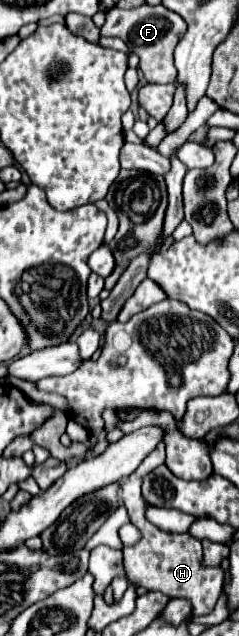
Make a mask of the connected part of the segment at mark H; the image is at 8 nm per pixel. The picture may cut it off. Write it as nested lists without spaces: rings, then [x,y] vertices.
[[[163,441],[143,459],[139,469],[127,477],[127,481],[121,487],[121,501],[127,507],[131,515],[131,523],[141,531],[141,541],[123,547],[123,561],[125,561],[125,571],[127,579],[149,589],[149,591],[161,591],[167,593],[167,597],[183,597],[191,603],[191,615],[207,615],[213,611],[217,599],[219,599],[219,571],[223,571],[219,565],[217,567],[205,567],[203,565],[203,549],[201,541],[191,537],[189,533],[165,533],[157,529],[153,523],[145,519],[145,499],[141,497],[141,481],[143,475],[153,471],[155,467],[163,465],[165,457],[165,445]]]

